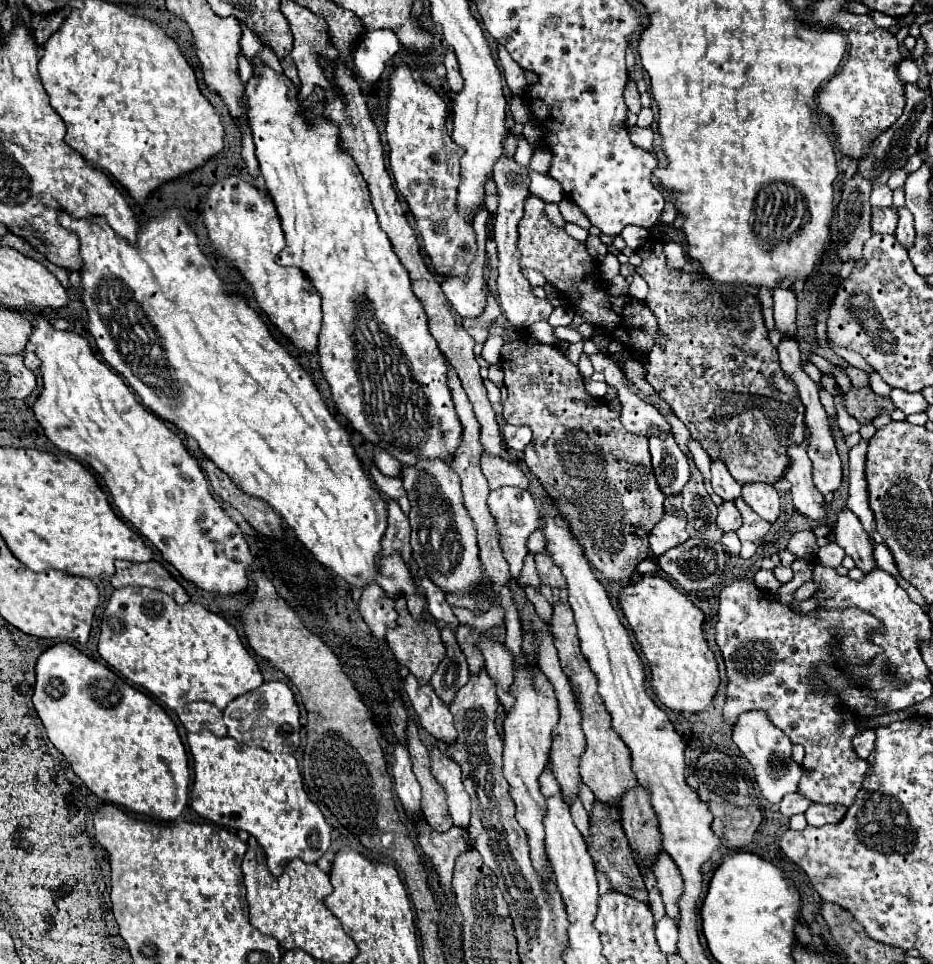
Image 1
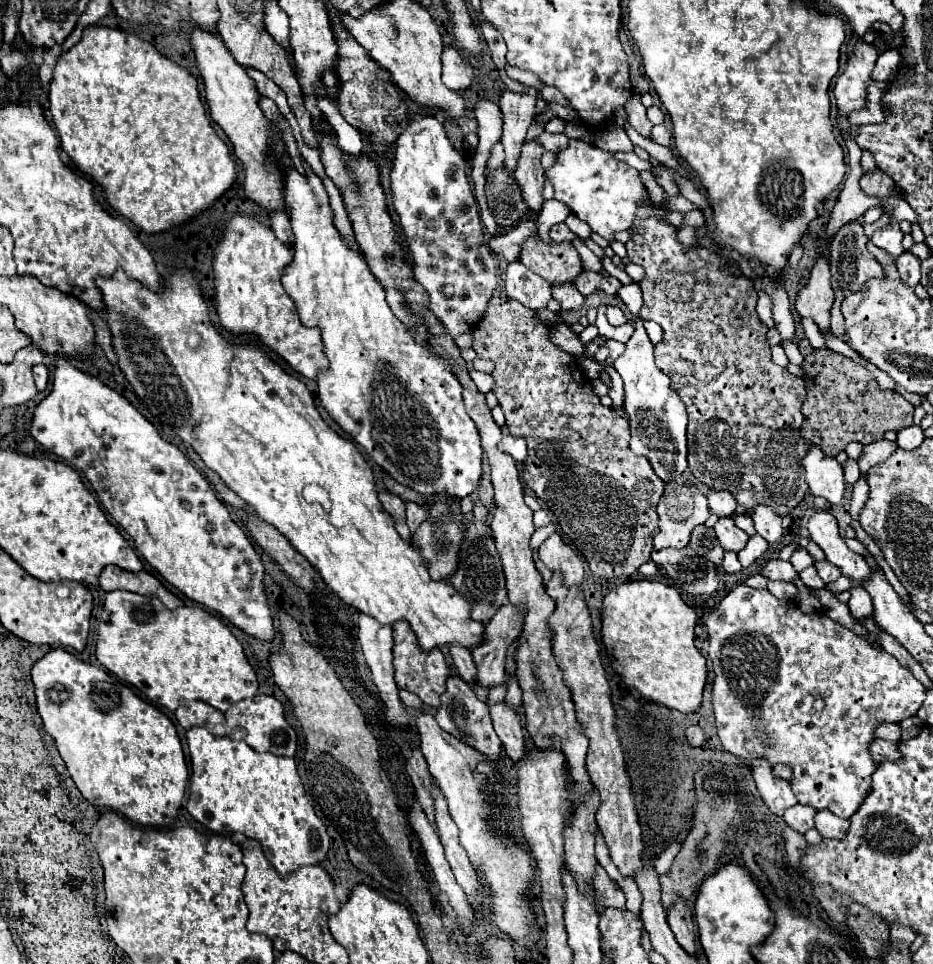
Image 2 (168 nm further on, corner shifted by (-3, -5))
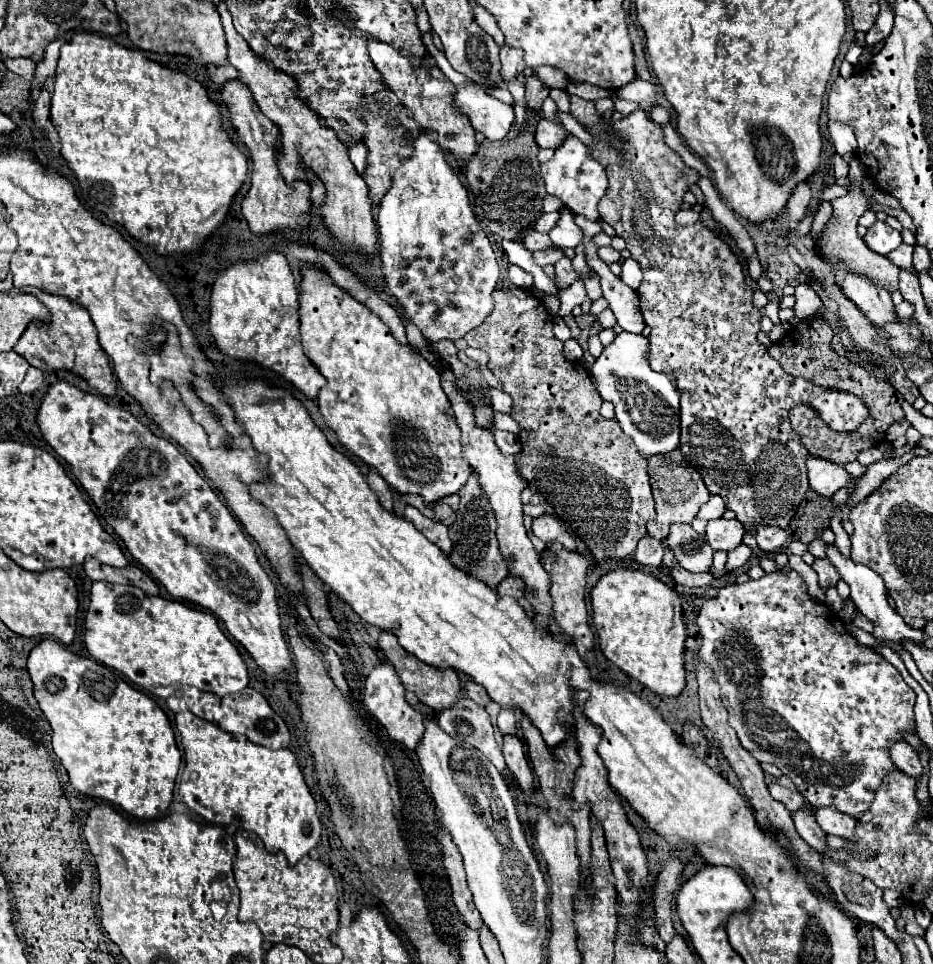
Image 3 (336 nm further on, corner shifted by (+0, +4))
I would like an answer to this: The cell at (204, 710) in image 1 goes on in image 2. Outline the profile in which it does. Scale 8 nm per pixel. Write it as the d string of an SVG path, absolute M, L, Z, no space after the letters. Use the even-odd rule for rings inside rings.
M203 702L181 704L175 710L175 716L177 716L177 722L185 730L189 730L193 726L203 726L203 728L207 728L215 736L225 736L227 734L225 716L219 710L215 710L213 706L209 706L209 704L203 704Z

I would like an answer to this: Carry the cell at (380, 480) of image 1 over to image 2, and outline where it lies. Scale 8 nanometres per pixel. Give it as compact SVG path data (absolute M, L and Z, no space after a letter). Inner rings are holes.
M405 502L405 506L407 506L407 526L413 532L425 520L425 510L421 506L417 506L415 502Z

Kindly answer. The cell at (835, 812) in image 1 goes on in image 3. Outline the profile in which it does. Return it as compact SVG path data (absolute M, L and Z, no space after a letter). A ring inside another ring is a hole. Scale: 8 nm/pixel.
M832 807L816 809L816 821L822 827L822 831L826 831L828 835L838 835L848 841L858 841L856 833L854 833L856 821L844 813L840 813L838 809L832 809Z

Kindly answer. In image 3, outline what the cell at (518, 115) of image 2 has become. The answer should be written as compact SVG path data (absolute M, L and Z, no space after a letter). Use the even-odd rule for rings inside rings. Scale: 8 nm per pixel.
M506 43L502 45L500 49L500 61L502 61L502 77L504 81L512 81L518 77L518 73L524 71L524 53L522 49L514 49L514 47L508 47Z

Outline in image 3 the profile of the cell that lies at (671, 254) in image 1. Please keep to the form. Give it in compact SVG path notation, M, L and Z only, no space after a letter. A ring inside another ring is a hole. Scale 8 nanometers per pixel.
M680 209L680 213L676 215L676 223L678 225L692 225L698 219L700 219L700 215L696 211L692 211L692 209Z

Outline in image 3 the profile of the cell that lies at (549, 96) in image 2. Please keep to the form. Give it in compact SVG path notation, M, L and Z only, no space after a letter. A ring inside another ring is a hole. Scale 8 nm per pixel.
M570 97L570 115L584 127L588 129L588 133L594 137L594 143L596 145L590 145L590 155L596 159L596 161L602 161L602 165L606 167L606 175L608 175L608 193L604 195L604 199L600 201L598 205L598 213L600 213L600 221L606 221L610 223L614 229L616 229L616 235L626 239L626 247L632 255L634 261L638 261L642 273L644 273L644 281L642 285L638 287L638 299L640 299L640 311L644 315L644 321L646 325L652 329L652 333L648 335L648 341L650 341L650 367L654 371L660 371L660 373L670 373L676 377L676 385L682 393L682 409L680 409L680 425L682 425L682 435L680 435L680 449L684 453L684 457L696 465L696 469L700 469L700 475L706 483L706 489L714 495L720 495L724 499L724 505L726 509L734 511L736 513L736 519L744 525L744 527L758 527L758 525L774 525L774 527L780 527L780 529L786 529L788 523L792 521L792 517L796 515L796 509L798 505L802 503L804 499L804 493L808 491L808 479L806 479L806 457L808 453L804 453L804 447L800 445L800 441L796 441L796 433L792 433L792 427L790 427L790 421L788 421L788 411L794 407L794 405L808 405L810 409L814 409L818 413L818 417L836 433L852 433L856 431L864 419L868 417L868 407L864 401L860 401L856 395L848 393L848 391L838 391L838 389L826 389L826 387L820 387L808 379L798 379L798 377L792 377L788 375L780 363L776 359L772 359L768 355L768 349L758 343L756 339L756 333L760 331L760 317L762 317L762 311L756 309L752 305L752 287L746 283L746 277L742 273L742 265L738 261L738 257L734 255L734 251L716 235L712 233L712 230L702 225L702 223L696 223L696 225L688 225L688 227L680 227L676 225L674 217L676 213L680 211L682 207L682 197L684 193L696 185L698 181L698 175L694 173L694 169L690 169L688 165L684 165L684 161L680 159L680 155L676 151L672 151L666 143L664 143L664 131L660 125L656 125L648 113L636 109L632 111L630 115L626 115L622 121L604 121L602 115L596 111L594 103L592 101L586 101L586 99L580 99L580 97ZM610 135L616 135L620 141L622 141L622 151L616 151L614 147L610 147L608 143L608 137Z

